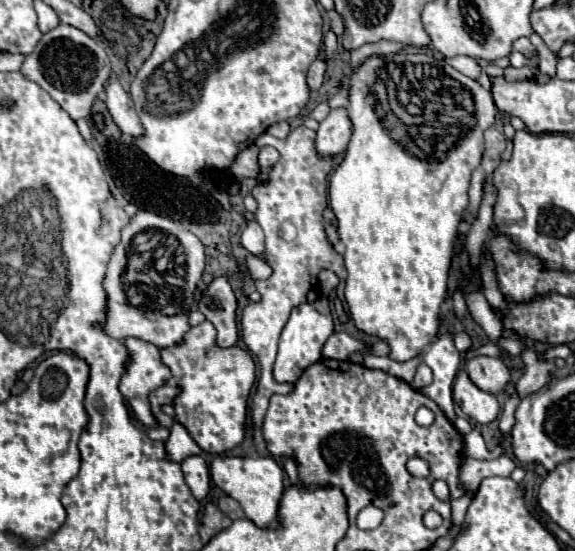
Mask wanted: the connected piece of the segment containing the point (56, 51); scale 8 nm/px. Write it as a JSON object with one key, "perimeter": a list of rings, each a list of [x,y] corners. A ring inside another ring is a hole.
{"perimeter":[[[59,24],[51,32],[43,34],[33,54],[29,54],[23,62],[21,72],[25,74],[25,78],[37,82],[45,92],[49,92],[49,96],[63,110],[67,110],[73,120],[77,120],[91,114],[91,104],[95,102],[97,94],[103,90],[103,84],[111,74],[111,62],[105,46],[99,40],[87,36],[79,28]]]}

